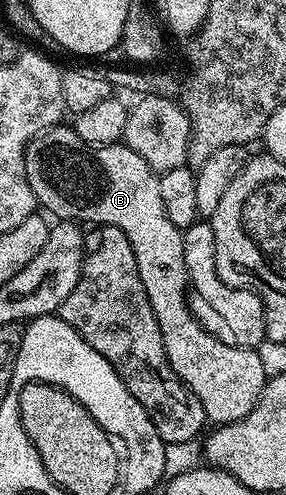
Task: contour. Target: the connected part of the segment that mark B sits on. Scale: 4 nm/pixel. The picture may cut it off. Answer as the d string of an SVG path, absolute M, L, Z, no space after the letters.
M63 127L45 129L34 136L25 149L25 174L38 207L48 208L59 220L82 222L84 225L117 226L121 234L129 238L129 246L133 246L133 254L137 258L137 274L141 274L145 294L149 294L149 306L153 306L153 318L157 318L161 342L165 342L165 354L169 358L169 366L173 366L173 374L177 374L177 378L181 378L181 382L195 395L197 402L201 402L201 410L205 410L212 425L228 424L245 418L245 414L257 406L257 398L261 398L261 390L267 385L269 378L265 374L265 366L261 366L256 349L236 348L226 339L218 340L191 313L187 305L189 281L185 270L183 229L173 226L173 222L169 222L169 214L165 214L159 176L145 162L145 158L141 158L141 154L129 150L126 144L120 142L98 148L81 142L74 127Z

